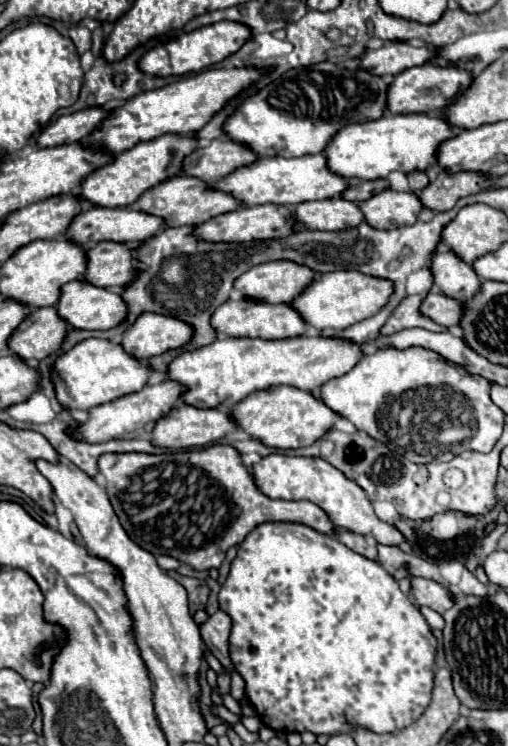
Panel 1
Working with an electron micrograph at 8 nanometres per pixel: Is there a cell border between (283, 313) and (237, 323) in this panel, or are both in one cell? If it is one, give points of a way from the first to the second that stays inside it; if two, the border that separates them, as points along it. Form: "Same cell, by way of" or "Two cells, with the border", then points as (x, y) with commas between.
Same cell, by way of (259, 318)

